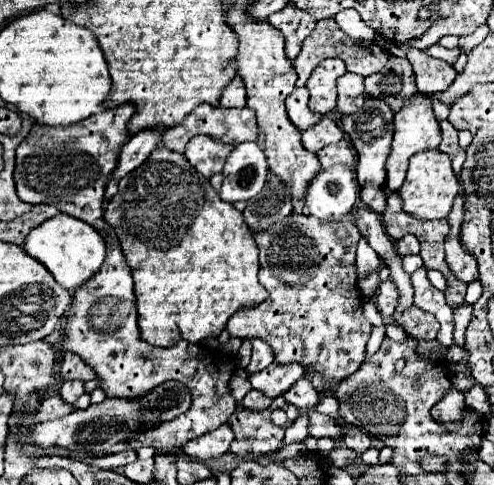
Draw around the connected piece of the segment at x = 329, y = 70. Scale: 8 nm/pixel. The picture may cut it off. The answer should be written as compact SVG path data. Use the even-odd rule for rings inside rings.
M325 59L305 83L309 91L309 109L319 115L327 115L335 109L337 87L335 81L345 73L345 63L341 59Z

